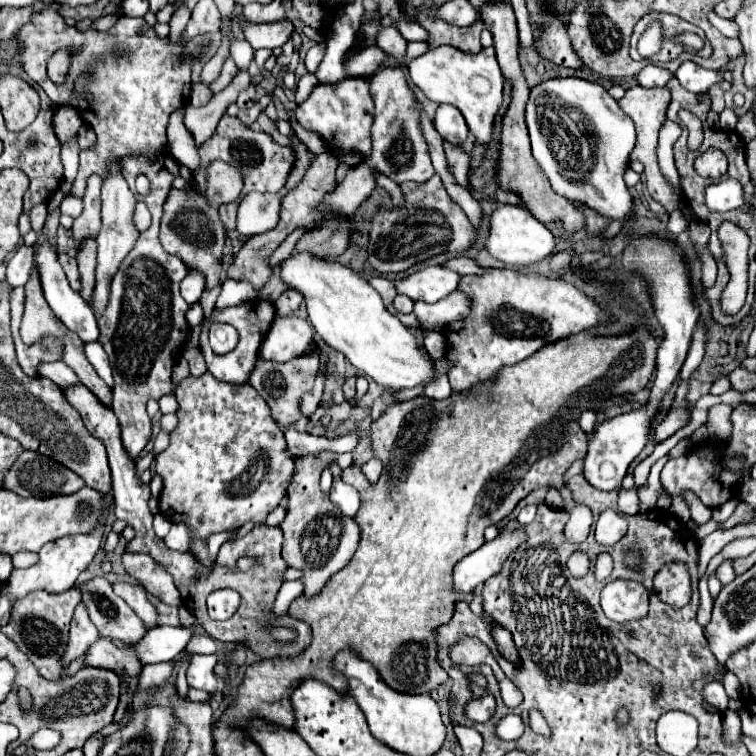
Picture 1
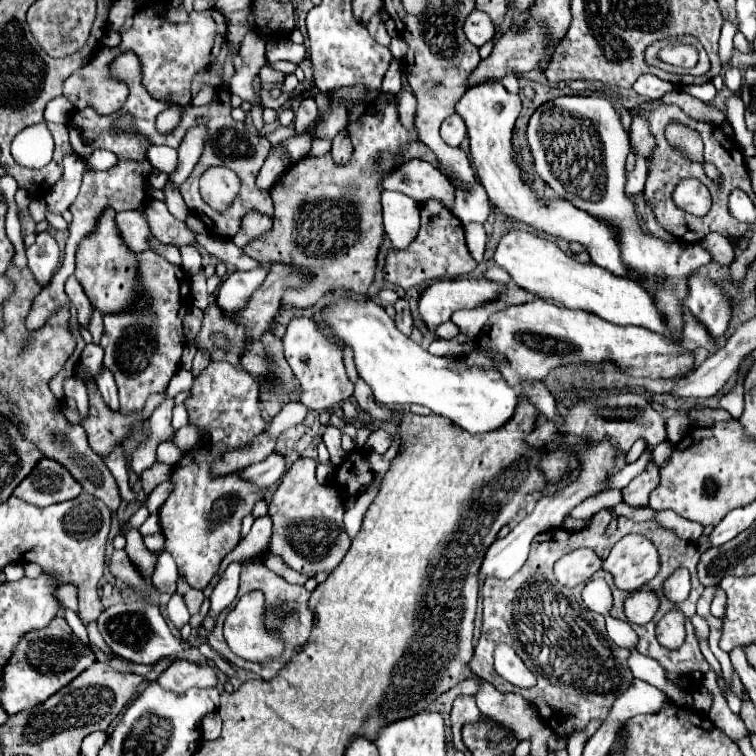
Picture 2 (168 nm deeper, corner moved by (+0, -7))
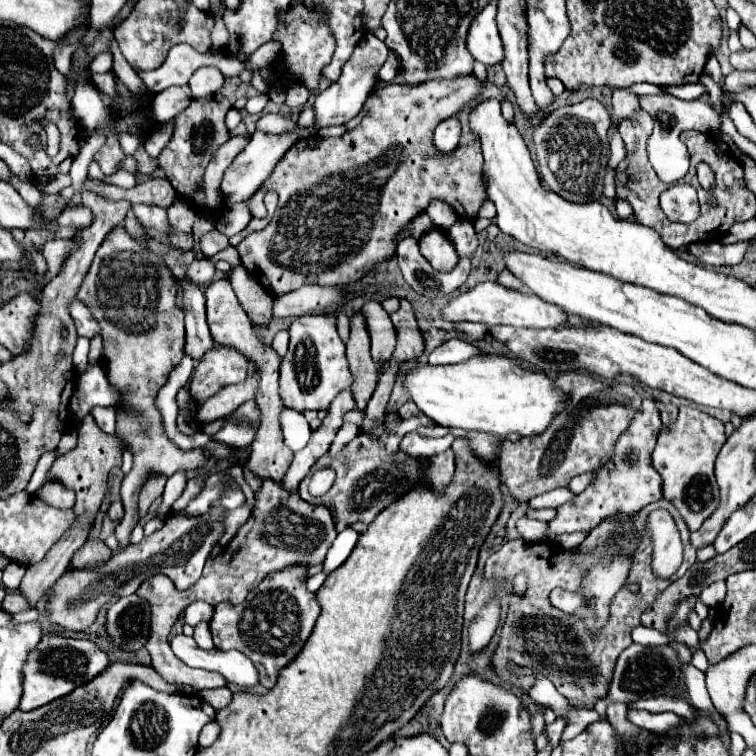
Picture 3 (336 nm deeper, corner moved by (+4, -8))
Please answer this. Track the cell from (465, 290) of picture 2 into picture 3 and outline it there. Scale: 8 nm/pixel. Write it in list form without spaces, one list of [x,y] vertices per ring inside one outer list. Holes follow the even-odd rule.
[[[483,281],[483,283],[477,283],[473,289],[459,293],[449,303],[445,303],[441,309],[441,319],[449,321],[449,323],[477,321],[477,323],[483,323],[489,327],[493,327],[493,325],[515,325],[515,327],[545,329],[545,327],[559,327],[567,319],[567,315],[557,305],[545,303],[533,293],[521,293],[515,289],[507,289],[499,283],[493,283],[493,281]]]

